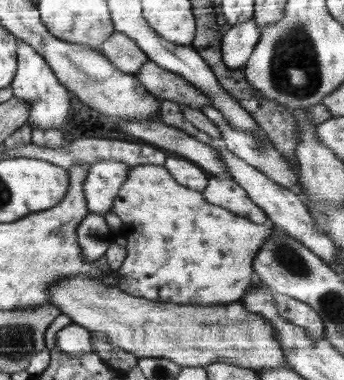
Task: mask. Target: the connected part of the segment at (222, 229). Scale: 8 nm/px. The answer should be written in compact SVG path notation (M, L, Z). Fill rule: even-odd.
M142 164L130 168L112 203L112 211L118 215L124 227L140 229L140 241L144 237L144 249L127 249L126 259L117 274L118 287L130 295L143 297L157 302L170 302L180 305L226 305L240 301L250 289L254 262L264 241L272 236L272 224L252 223L251 220L238 216L215 204L208 203L202 192L178 185L170 172L158 164Z

